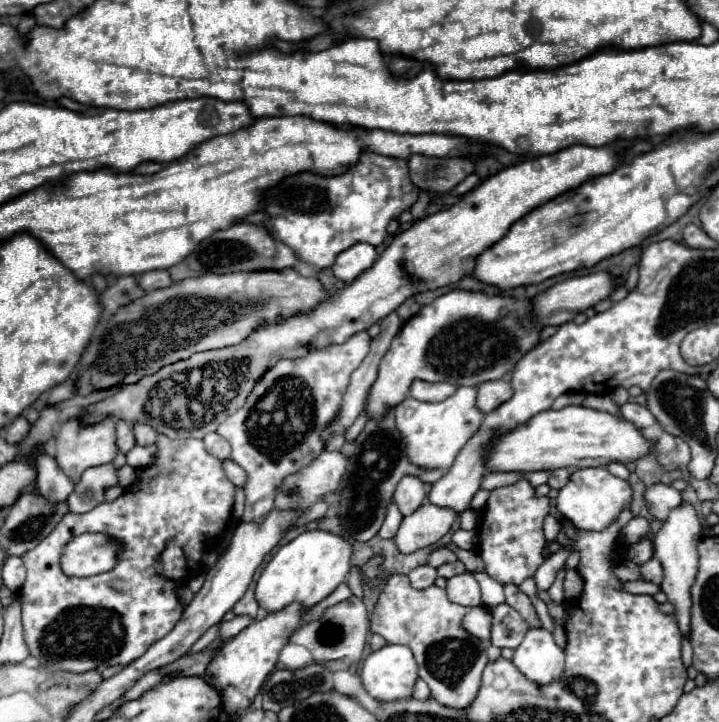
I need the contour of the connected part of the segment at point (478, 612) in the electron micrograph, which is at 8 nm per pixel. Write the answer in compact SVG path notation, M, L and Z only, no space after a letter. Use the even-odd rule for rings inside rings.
M472 607L464 619L462 619L462 627L472 635L478 637L480 641L488 641L490 639L490 625L492 625L492 613L488 611L488 607Z

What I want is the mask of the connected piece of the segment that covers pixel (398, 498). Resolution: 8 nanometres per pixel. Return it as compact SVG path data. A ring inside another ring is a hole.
M406 475L394 493L394 503L398 505L402 515L414 513L426 499L426 491L424 491L424 483L416 477L416 475Z

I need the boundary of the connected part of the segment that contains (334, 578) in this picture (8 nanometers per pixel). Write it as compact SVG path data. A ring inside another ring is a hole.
M306 531L294 541L282 545L264 567L256 583L256 601L268 613L278 613L290 603L300 603L302 609L312 609L326 599L346 577L350 569L352 545L328 531Z

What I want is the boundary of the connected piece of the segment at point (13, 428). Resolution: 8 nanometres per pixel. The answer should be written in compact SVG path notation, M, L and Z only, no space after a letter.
M18 417L12 425L6 427L6 441L8 441L10 445L18 445L18 443L28 435L28 431L30 431L28 421L26 421L24 417Z

